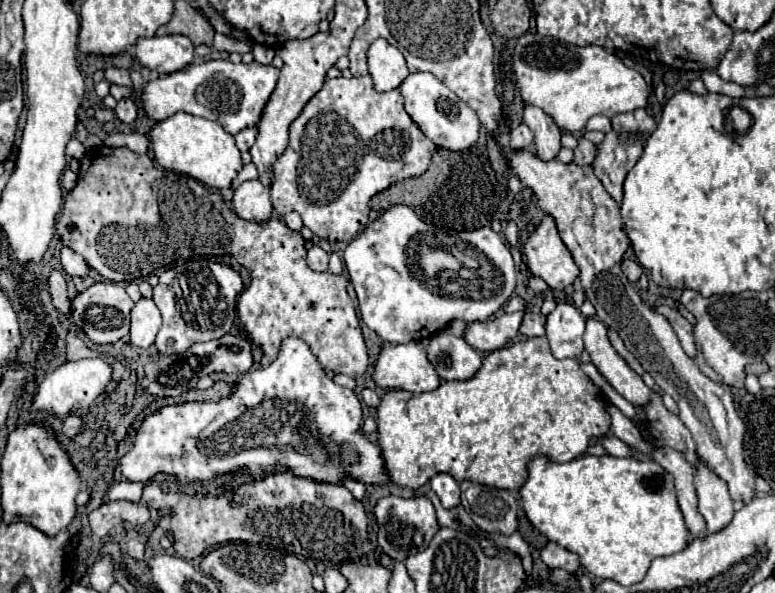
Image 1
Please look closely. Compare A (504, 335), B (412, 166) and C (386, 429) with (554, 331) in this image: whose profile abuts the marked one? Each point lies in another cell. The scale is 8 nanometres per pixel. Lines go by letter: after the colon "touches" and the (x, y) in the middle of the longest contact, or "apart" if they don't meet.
A: apart
B: apart
C: touches (554, 355)

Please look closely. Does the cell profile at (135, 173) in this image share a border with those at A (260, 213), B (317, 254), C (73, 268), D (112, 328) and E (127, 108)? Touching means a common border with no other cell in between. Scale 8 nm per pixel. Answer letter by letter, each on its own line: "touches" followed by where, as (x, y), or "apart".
A: touches (250, 220)
B: touches (310, 267)
C: touches (78, 254)
D: touches (115, 281)
E: apart

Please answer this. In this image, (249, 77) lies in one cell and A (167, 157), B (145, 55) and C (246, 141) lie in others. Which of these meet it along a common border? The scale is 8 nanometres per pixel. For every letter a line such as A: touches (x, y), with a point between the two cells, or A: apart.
A: touches (200, 116)
B: touches (176, 71)
C: touches (245, 128)

